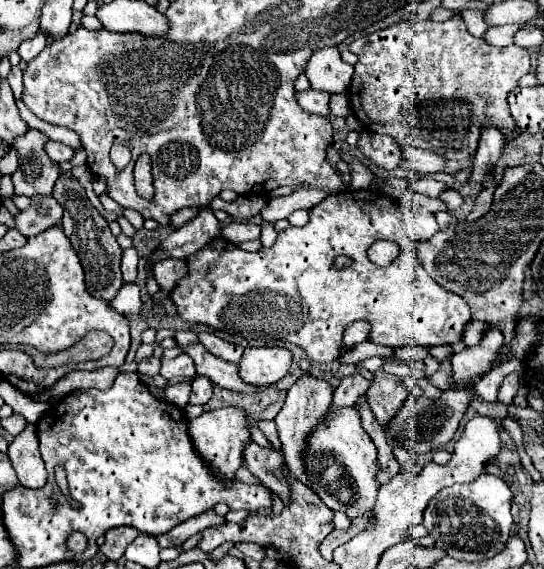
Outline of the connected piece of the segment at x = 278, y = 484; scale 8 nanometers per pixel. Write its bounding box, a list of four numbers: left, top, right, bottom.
[245,442,291,504]

